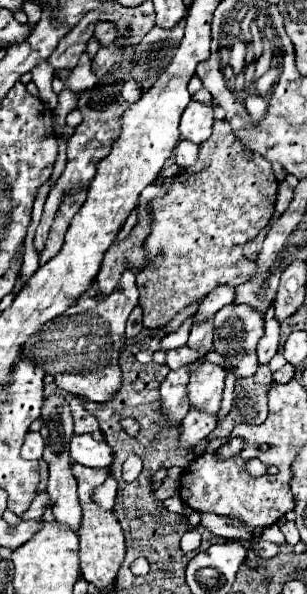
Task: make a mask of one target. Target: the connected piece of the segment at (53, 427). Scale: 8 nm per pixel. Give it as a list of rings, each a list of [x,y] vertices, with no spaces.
[[[55,392],[51,396],[45,398],[43,404],[43,428],[41,428],[41,436],[45,440],[45,450],[43,450],[43,460],[49,464],[49,482],[47,482],[47,494],[51,496],[51,510],[53,516],[59,524],[69,526],[71,530],[79,530],[79,520],[81,520],[81,506],[77,500],[77,482],[71,474],[71,460],[69,460],[69,440],[73,436],[73,418],[71,418],[71,410],[67,400]]]

